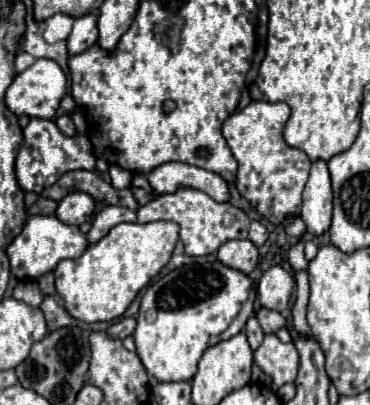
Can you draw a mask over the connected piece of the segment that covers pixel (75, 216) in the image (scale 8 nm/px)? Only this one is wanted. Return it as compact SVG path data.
M72 192L64 200L60 200L56 216L66 224L80 226L80 224L88 222L90 216L94 216L94 210L96 210L96 202L90 194Z

